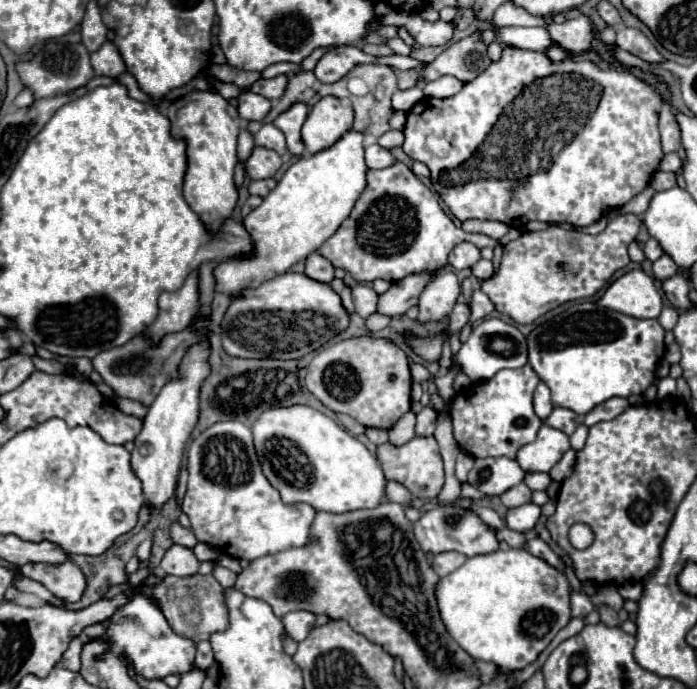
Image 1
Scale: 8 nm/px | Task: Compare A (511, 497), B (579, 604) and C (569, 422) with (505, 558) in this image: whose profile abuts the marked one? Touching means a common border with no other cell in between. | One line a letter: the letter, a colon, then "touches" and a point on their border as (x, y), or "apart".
A: apart
B: touches (570, 604)
C: apart

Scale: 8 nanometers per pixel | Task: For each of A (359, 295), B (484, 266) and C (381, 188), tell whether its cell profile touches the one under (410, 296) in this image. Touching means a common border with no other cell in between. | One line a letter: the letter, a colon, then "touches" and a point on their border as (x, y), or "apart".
A: touches (377, 303)
B: apart
C: touches (415, 272)

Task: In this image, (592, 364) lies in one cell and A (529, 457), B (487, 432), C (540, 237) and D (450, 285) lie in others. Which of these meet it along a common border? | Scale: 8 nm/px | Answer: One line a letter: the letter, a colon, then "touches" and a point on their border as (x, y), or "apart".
A: apart
B: touches (534, 371)
C: touches (581, 300)
D: apart

